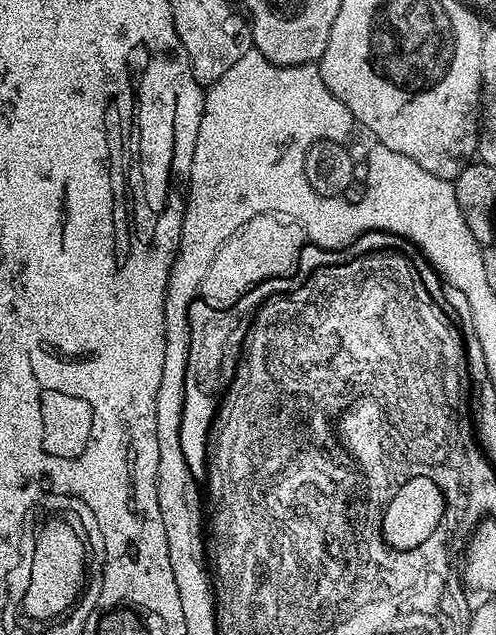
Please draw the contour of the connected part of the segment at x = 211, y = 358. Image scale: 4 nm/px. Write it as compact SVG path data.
M269 289L269 293L265 293L265 297L257 297L257 301L253 301L253 305L245 305L245 309L215 309L213 305L203 305L203 309L195 309L195 305L185 305L185 329L184 329L184 373L181 376L181 408L180 415L183 421L183 427L177 429L177 444L181 451L185 451L183 441L187 437L187 430L191 423L200 423L203 415L209 413L209 403L207 397L203 397L203 393L207 391L207 387L211 387L213 377L217 375L217 371L221 371L223 361L221 355L229 345L241 345L241 341L245 339L245 357L250 356L250 345L252 343L252 335L247 329L247 319L253 319L253 315L257 315L257 311L261 309L261 305L265 303L265 299L273 299L275 289Z

